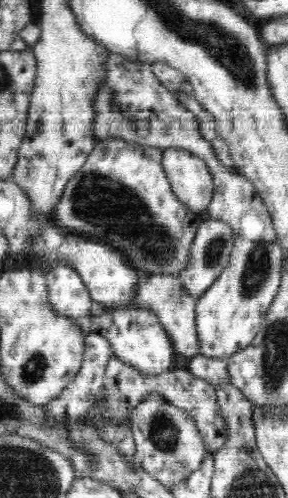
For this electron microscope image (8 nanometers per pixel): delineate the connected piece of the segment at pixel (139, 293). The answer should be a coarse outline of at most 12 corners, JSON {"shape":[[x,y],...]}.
{"shape":[[178,275],[139,278],[127,307],[151,309],[174,352],[199,355],[194,296]]}

